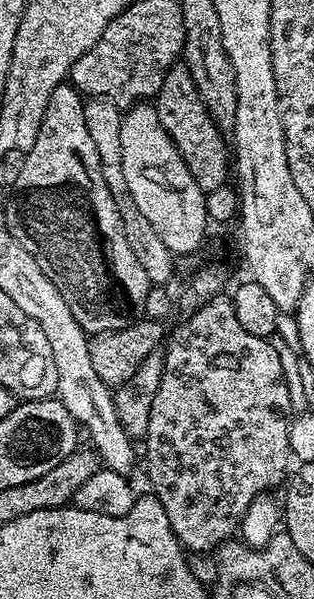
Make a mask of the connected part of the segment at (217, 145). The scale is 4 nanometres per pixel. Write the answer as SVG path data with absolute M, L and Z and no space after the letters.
M180 61L174 63L165 73L165 81L161 81L161 89L156 93L153 106L157 117L161 117L161 125L165 125L165 133L177 145L177 153L189 165L189 173L193 173L193 181L201 185L205 193L209 189L217 189L217 185L228 182L229 176L229 143L224 132L213 121L207 112L207 106L201 101L201 93L197 93L197 85L193 85L193 77L187 64Z

